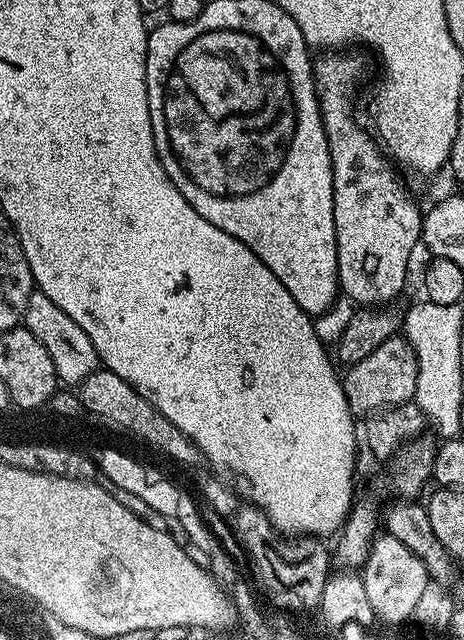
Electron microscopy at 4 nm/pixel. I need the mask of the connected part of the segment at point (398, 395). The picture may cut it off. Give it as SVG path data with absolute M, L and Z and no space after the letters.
M396 334L381 342L369 358L361 358L361 362L350 365L346 372L342 377L345 398L356 414L374 414L385 408L396 408L398 404L410 404L415 399L417 354L402 335Z

